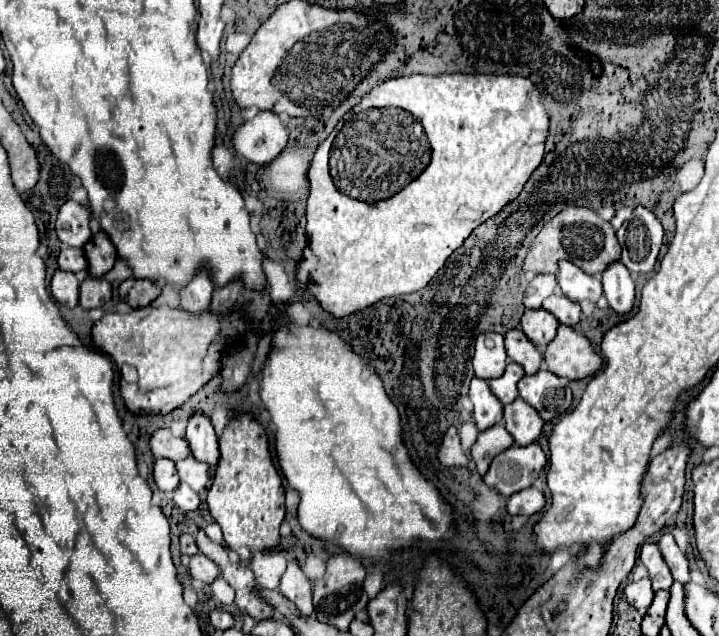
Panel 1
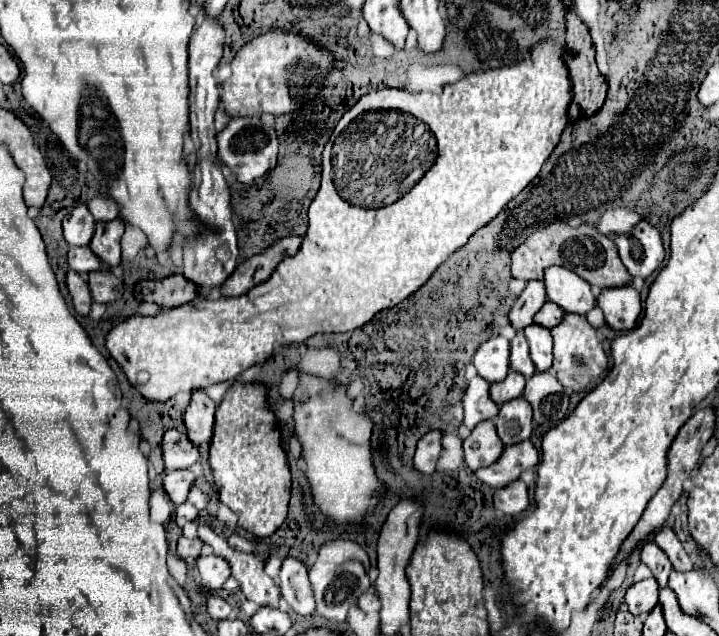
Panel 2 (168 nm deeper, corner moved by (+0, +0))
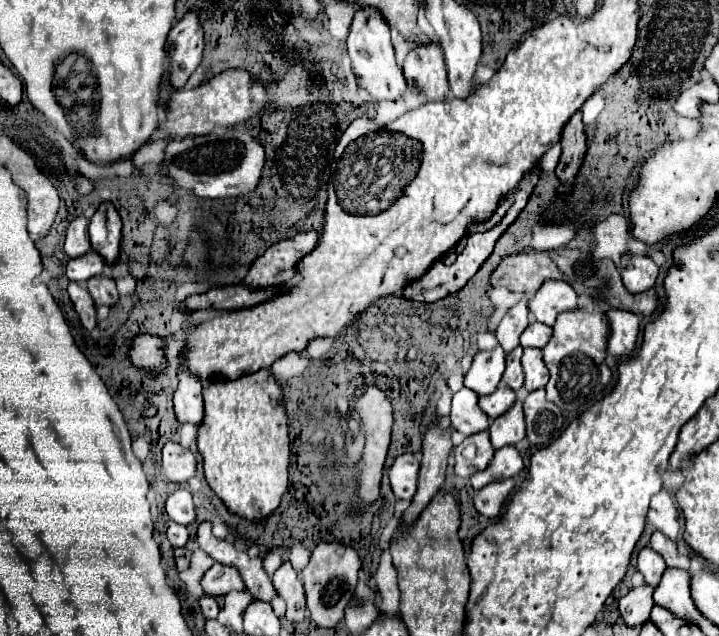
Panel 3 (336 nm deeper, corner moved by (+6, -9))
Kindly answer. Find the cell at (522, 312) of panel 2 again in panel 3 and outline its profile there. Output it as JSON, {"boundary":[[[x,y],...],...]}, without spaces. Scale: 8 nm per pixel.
{"boundary":[[[524,296],[516,306],[512,306],[506,312],[506,316],[500,320],[496,328],[496,336],[504,352],[510,352],[516,346],[520,346],[520,334],[528,324],[530,324],[530,308],[528,308],[528,298]]]}

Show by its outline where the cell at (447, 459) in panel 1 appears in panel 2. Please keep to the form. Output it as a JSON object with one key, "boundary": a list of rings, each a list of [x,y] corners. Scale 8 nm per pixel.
{"boundary":[[[430,431],[418,441],[416,455],[414,455],[414,467],[422,475],[432,475],[434,473],[436,461],[440,457],[440,449],[442,449],[440,439],[442,439],[440,431]]]}

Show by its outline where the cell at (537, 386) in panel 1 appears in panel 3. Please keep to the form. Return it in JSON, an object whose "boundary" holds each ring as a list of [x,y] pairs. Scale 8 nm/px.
{"boundary":[[[544,388],[532,390],[524,400],[526,438],[532,446],[546,446],[562,434],[562,410],[546,400]]]}

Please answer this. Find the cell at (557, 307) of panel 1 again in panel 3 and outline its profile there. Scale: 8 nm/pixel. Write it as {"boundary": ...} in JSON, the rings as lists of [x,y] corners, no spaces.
{"boundary":[[[532,322],[520,336],[520,344],[526,346],[534,346],[534,348],[544,348],[546,342],[552,336],[552,326],[546,326],[542,322]]]}

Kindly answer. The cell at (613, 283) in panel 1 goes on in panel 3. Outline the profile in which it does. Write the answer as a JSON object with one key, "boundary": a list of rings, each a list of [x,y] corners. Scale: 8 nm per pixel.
{"boundary":[[[610,308],[608,318],[608,352],[612,356],[628,356],[636,344],[640,320],[634,312]]]}

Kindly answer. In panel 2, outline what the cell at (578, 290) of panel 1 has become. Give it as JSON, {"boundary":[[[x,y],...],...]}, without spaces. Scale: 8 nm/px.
{"boundary":[[[548,267],[544,271],[544,289],[548,301],[568,313],[588,313],[596,305],[590,285],[564,267]]]}

